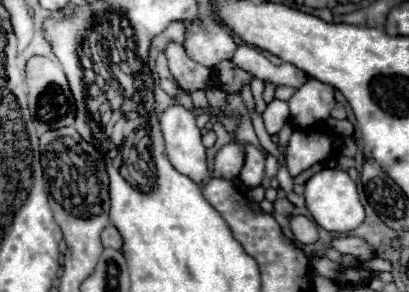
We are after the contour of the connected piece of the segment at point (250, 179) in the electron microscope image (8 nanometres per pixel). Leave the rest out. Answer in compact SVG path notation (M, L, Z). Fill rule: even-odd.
M246 144L242 148L244 148L244 154L246 154L246 162L244 162L244 168L240 172L240 180L248 188L256 188L264 180L264 160L266 160L264 152L250 146L250 144Z

